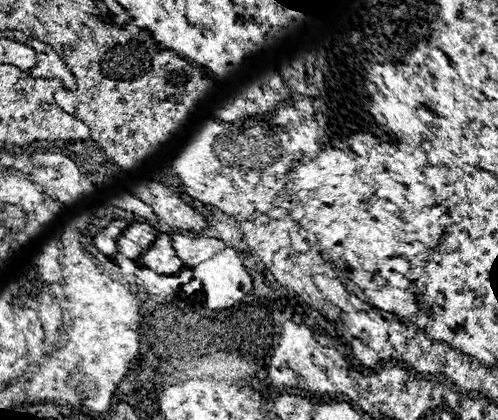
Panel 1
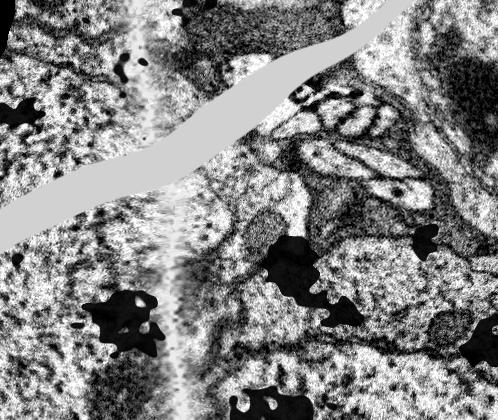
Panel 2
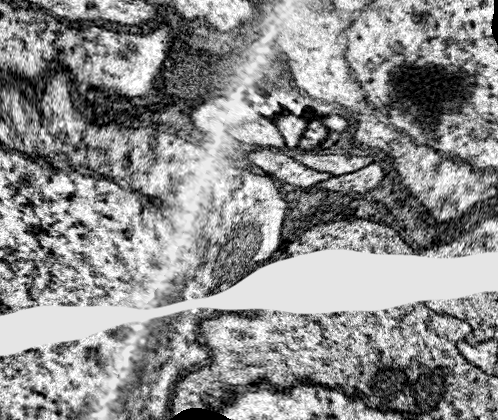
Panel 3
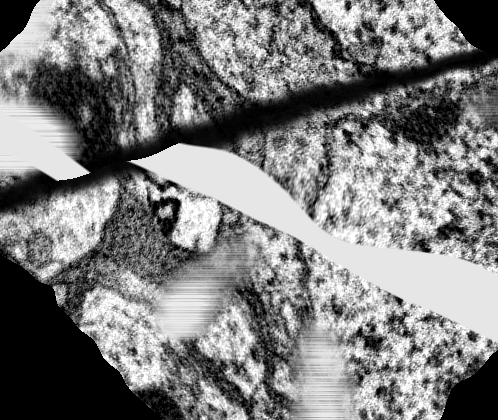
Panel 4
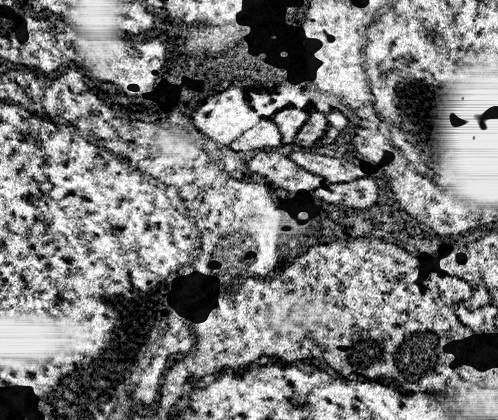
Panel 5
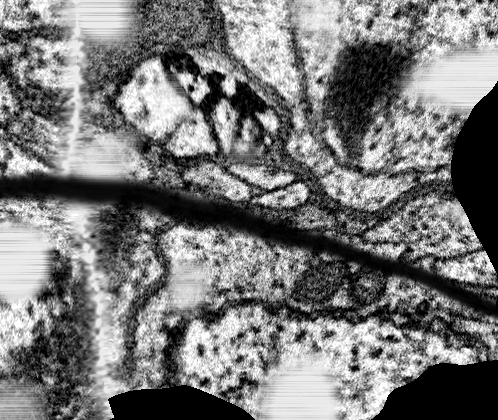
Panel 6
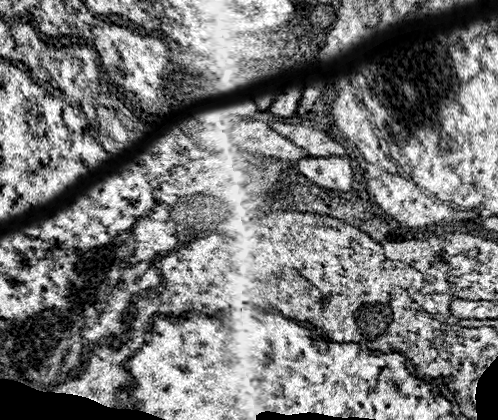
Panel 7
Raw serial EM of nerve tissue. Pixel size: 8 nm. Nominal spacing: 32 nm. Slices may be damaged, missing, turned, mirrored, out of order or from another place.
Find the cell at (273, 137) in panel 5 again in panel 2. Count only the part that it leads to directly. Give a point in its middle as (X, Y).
(306, 122)

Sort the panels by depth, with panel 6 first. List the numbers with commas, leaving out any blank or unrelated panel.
6, 3, 5, 1, 2, 7, 4

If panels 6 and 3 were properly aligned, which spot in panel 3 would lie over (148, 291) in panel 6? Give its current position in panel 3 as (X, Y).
(188, 371)

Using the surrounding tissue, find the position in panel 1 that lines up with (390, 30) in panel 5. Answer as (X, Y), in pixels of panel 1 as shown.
(35, 338)

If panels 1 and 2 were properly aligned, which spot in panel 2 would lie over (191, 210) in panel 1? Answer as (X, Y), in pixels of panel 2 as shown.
(298, 158)

